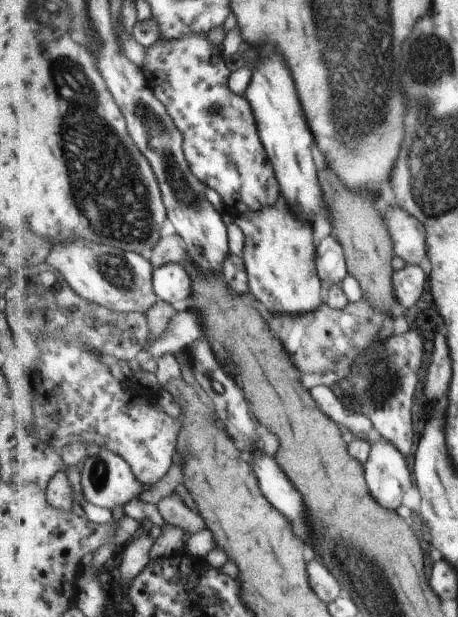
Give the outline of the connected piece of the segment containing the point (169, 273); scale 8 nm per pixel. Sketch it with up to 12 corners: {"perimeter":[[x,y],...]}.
{"perimeter":[[186,264],[154,269],[159,299],[183,306],[194,289]]}

